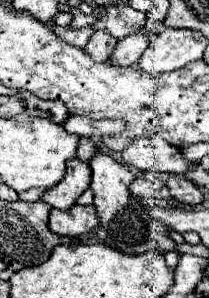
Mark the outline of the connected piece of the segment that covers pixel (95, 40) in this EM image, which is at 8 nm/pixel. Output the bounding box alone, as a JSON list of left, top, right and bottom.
[84,31,116,63]

